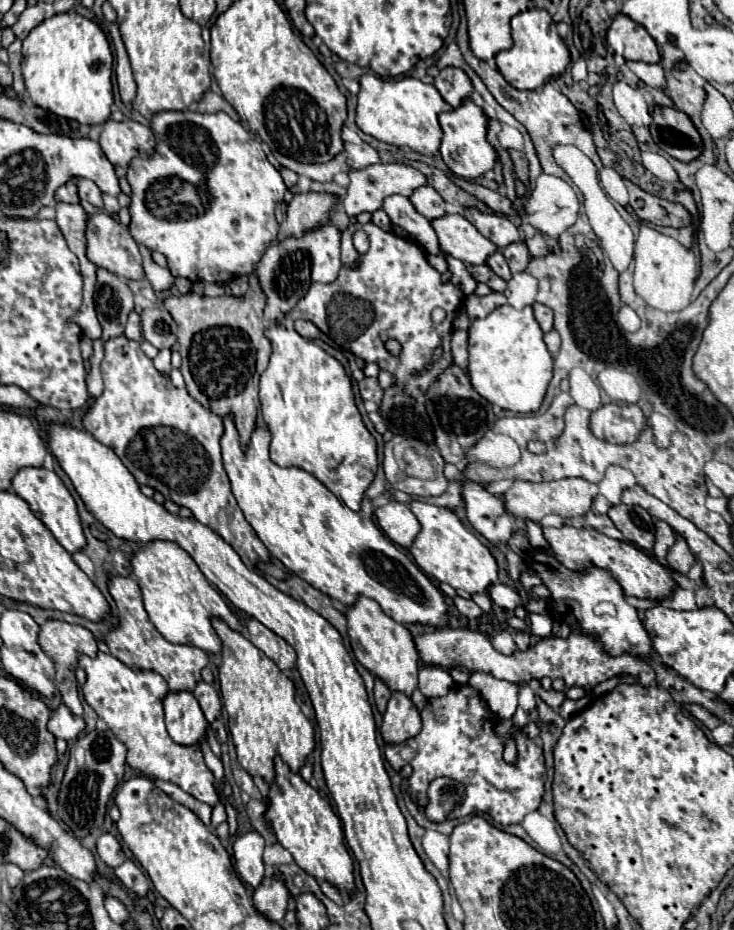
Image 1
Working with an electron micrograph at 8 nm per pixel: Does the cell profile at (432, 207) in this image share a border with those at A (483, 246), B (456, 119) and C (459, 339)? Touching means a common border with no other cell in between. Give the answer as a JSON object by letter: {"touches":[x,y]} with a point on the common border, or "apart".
{"A":{"touches":[439,217]},"B":"apart","C":"apart"}

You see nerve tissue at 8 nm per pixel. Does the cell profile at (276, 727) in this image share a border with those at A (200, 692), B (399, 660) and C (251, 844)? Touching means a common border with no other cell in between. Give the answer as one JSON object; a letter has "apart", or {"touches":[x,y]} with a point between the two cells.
{"A":{"touches":[221,699]},"B":"apart","C":"apart"}

